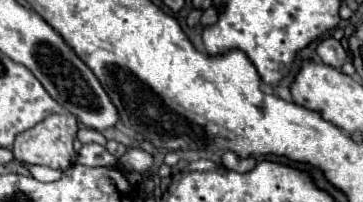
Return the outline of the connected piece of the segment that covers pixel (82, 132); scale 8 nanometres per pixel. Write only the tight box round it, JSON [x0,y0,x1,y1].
[76,127,106,145]

